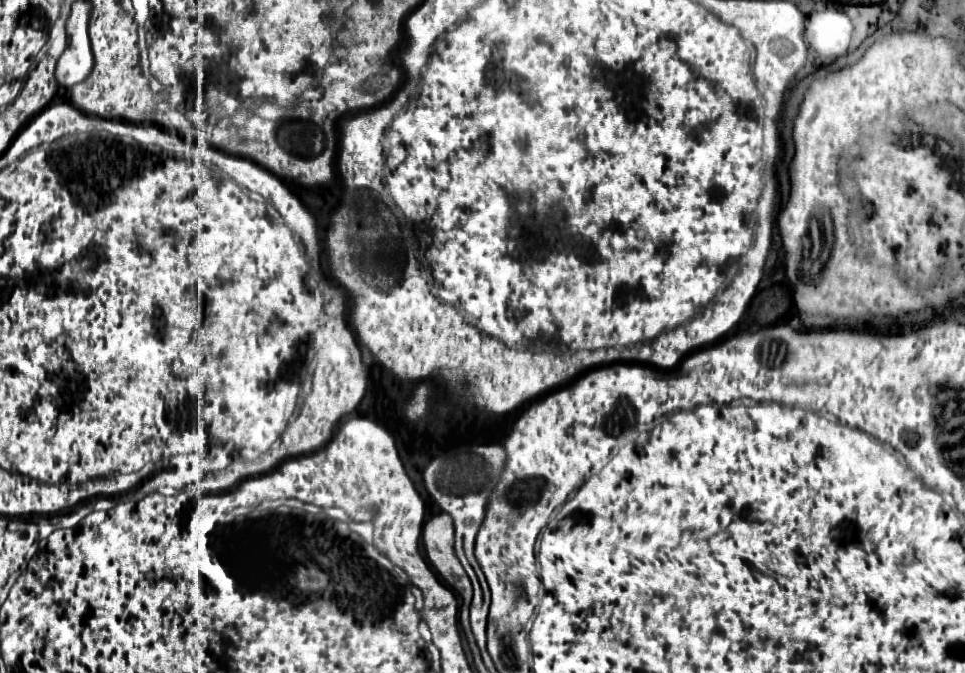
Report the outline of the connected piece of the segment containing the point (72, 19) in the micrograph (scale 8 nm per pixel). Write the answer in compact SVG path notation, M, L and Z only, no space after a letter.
M77 1L71 7L71 15L67 19L67 49L57 61L55 77L59 85L71 87L79 81L85 81L93 69L93 57L77 57Z

